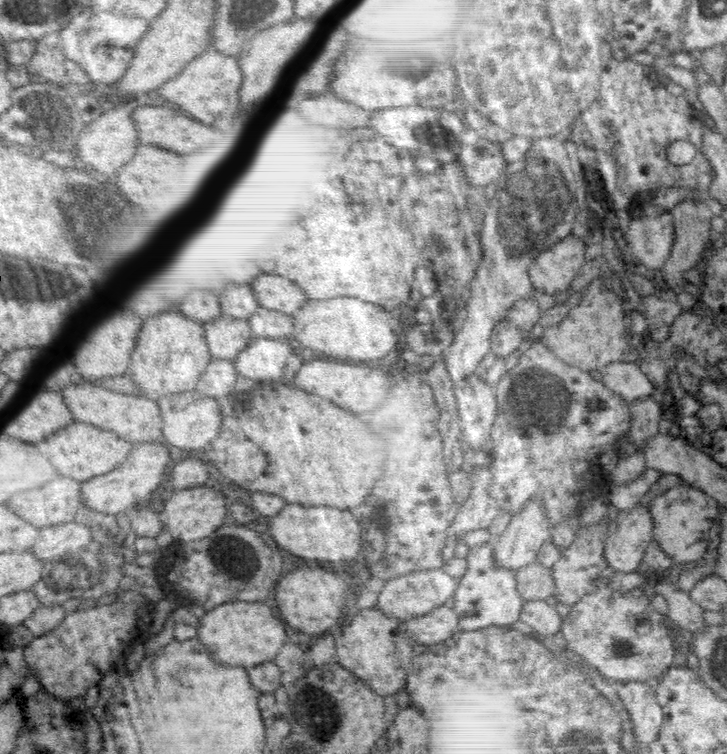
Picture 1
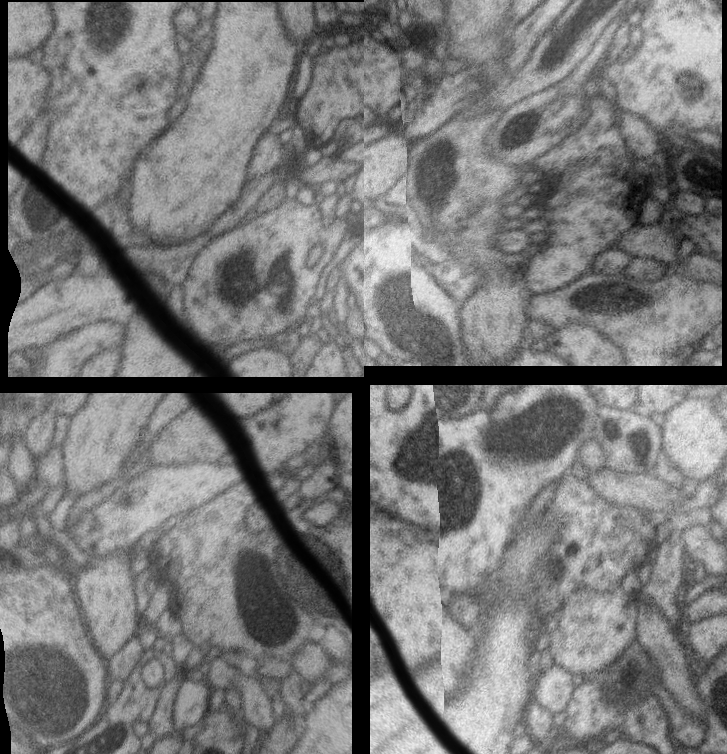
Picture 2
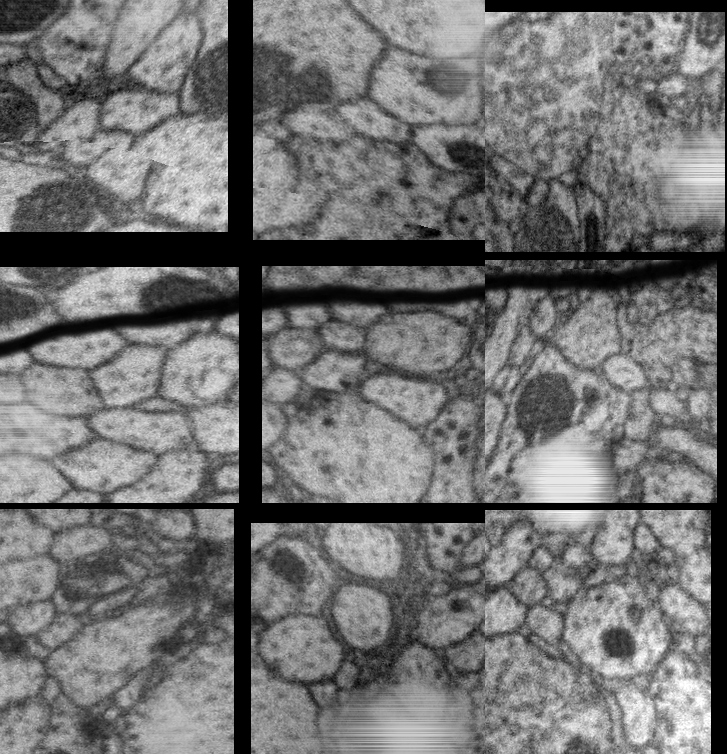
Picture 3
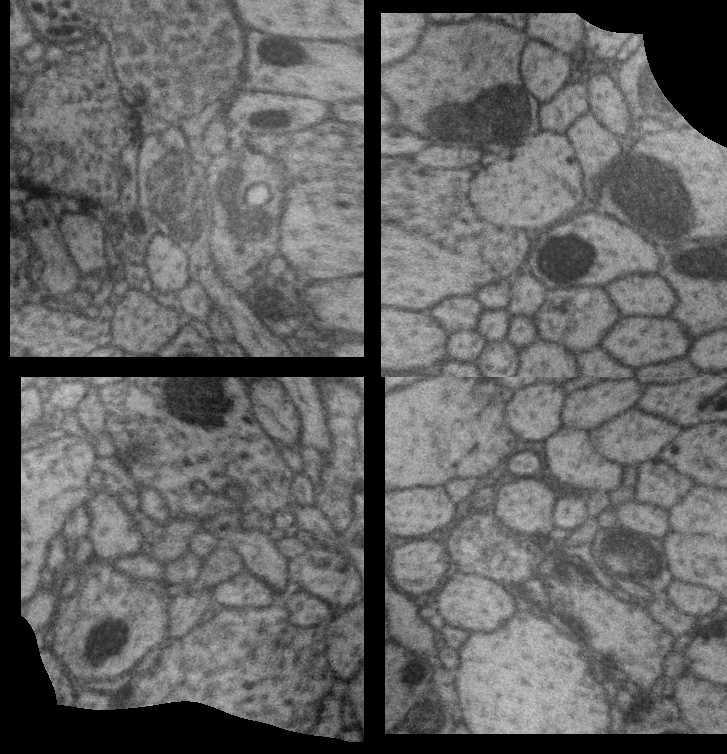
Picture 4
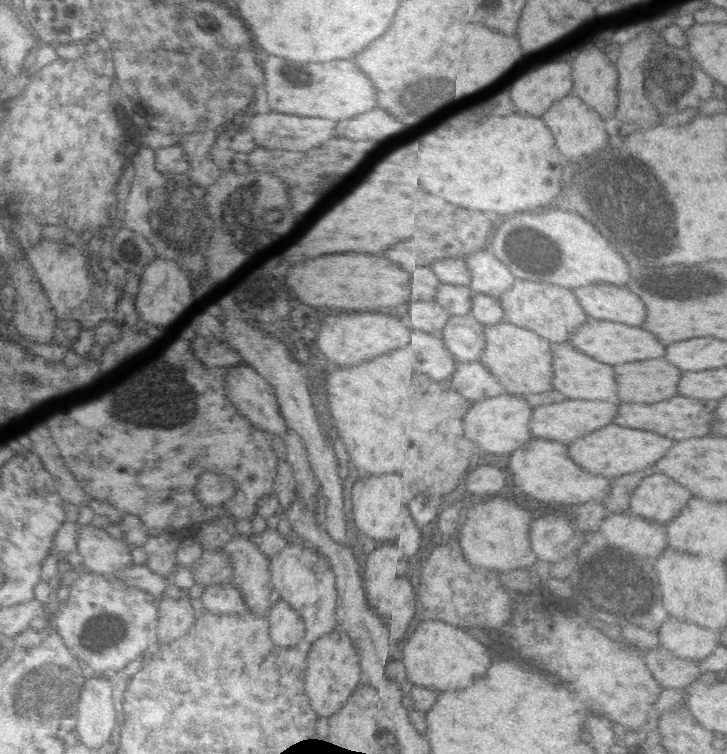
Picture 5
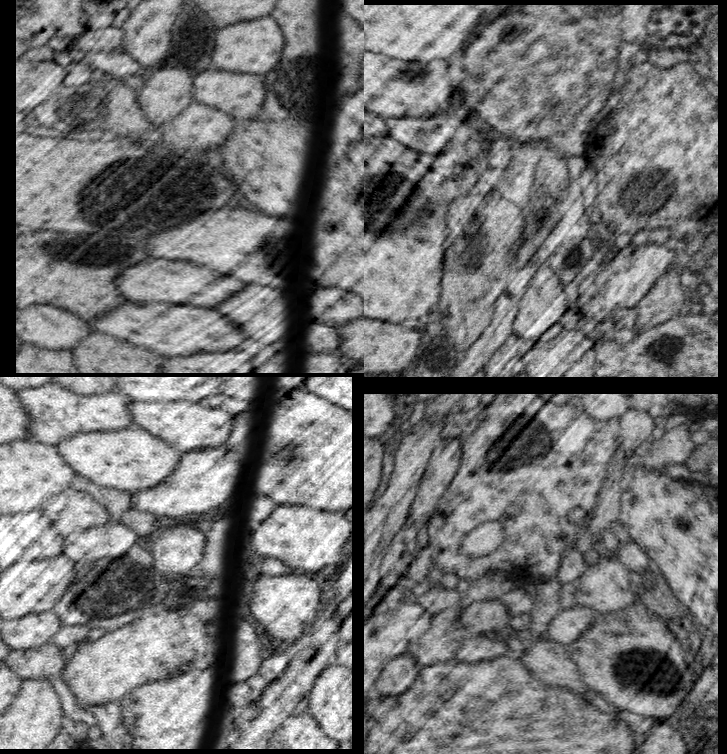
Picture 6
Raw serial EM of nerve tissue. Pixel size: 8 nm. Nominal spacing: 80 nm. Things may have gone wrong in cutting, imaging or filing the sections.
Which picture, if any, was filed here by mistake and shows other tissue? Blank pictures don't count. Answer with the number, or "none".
2

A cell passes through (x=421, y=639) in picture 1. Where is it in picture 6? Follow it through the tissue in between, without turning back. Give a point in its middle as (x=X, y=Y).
(x=399, y=676)

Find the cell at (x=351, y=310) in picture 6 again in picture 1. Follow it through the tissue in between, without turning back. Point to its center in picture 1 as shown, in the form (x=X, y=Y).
(x=279, y=294)

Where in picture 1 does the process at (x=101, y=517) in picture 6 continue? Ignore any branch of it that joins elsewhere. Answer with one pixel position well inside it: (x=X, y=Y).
(x=57, y=504)

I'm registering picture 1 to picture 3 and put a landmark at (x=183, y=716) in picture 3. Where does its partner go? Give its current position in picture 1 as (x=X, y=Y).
(x=156, y=713)

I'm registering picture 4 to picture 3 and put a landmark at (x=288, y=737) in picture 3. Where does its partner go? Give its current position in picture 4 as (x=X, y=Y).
(x=491, y=683)

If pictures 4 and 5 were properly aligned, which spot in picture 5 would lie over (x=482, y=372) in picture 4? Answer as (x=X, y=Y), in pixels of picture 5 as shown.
(x=452, y=346)

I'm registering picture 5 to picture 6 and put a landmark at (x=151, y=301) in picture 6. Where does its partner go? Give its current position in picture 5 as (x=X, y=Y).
(x=616, y=322)

